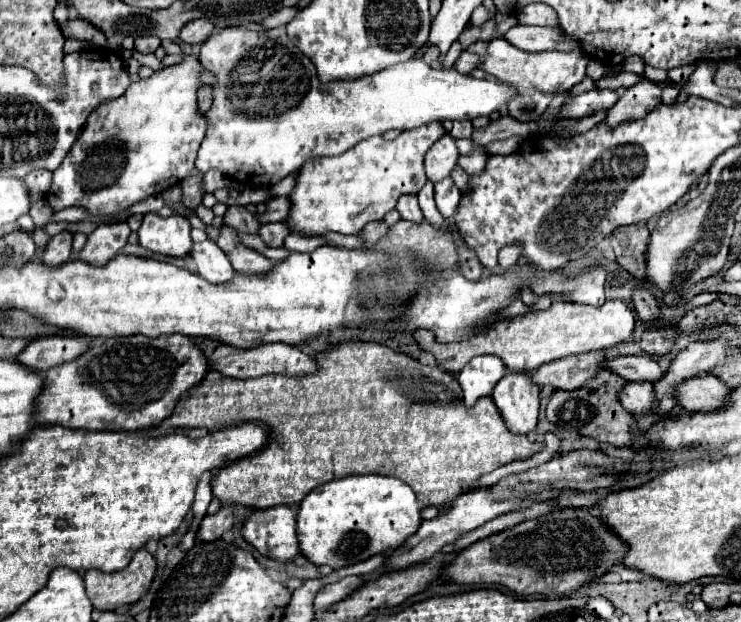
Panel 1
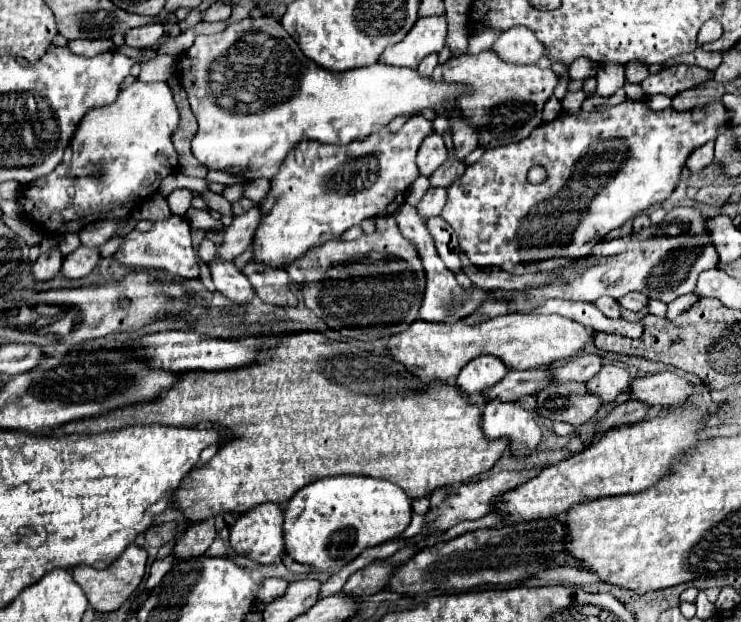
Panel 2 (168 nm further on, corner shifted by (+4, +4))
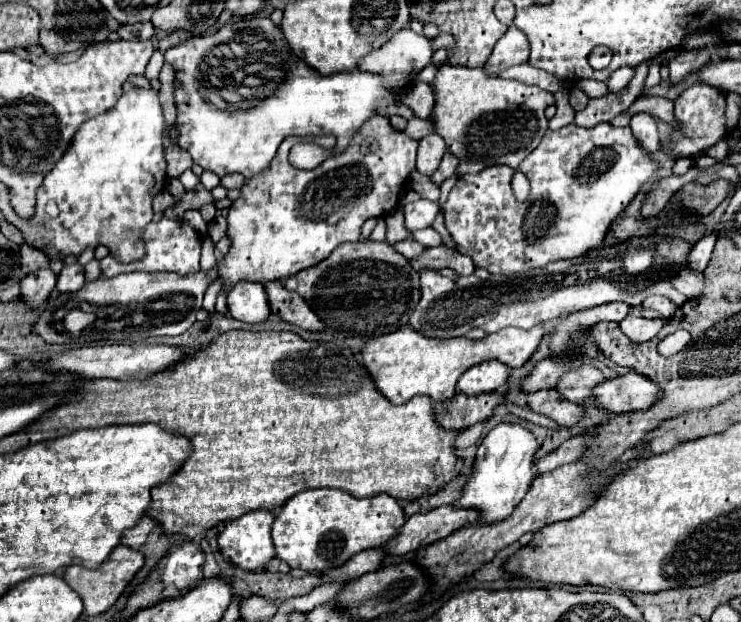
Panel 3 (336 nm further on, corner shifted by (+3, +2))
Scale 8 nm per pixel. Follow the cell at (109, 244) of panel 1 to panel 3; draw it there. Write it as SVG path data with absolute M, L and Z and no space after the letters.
M74 265L72 267L64 267L62 273L58 275L58 281L56 281L56 289L60 293L74 293L78 289L82 289L84 285L84 273L74 273Z

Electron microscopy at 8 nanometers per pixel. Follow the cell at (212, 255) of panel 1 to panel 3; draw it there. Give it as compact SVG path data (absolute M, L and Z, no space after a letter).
M240 281L228 293L228 313L246 323L262 323L270 317L268 295L262 283Z

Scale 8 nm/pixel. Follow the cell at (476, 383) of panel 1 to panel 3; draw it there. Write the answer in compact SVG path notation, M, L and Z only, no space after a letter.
M484 361L470 367L460 379L458 389L464 395L480 395L500 391L508 381L508 367L500 361Z

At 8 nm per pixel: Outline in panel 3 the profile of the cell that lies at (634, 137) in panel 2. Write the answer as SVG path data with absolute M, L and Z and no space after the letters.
M608 123L596 125L594 129L582 129L576 125L566 125L558 131L548 129L540 145L522 161L520 169L530 181L530 195L526 201L518 201L512 193L510 181L514 169L492 165L482 173L460 177L444 205L446 227L458 253L468 255L476 267L490 273L514 275L522 273L524 267L544 267L560 259L580 257L600 247L610 223L636 197L648 177L658 171L656 163L634 141L630 127L612 127Z

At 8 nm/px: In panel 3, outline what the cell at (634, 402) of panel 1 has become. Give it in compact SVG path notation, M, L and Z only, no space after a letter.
M580 365L576 369L566 371L558 379L554 389L558 389L558 393L568 401L582 405L590 397L590 389L602 381L604 375L600 373L600 369L596 369L594 365Z

